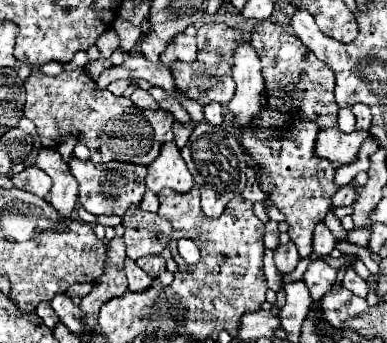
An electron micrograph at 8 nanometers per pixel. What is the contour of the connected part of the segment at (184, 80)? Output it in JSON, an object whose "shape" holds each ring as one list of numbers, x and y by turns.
{"shape":[[208,23,198,29,196,39,198,39,196,61,192,64,178,62,170,68,176,81,176,89,186,93,188,99,198,101,200,105,208,105,210,101,218,101,224,105,234,97,236,91,236,83,232,79,234,51,238,49,238,45,244,43,244,37,226,23]]}

